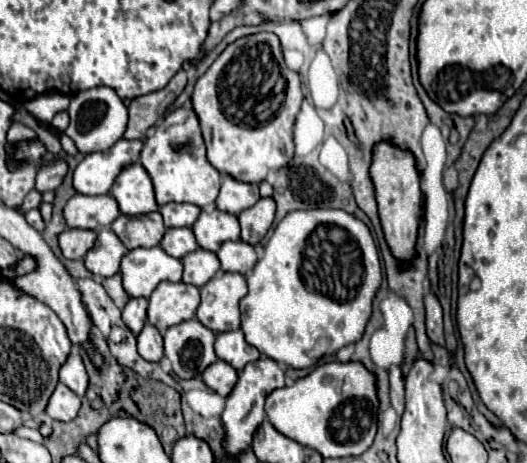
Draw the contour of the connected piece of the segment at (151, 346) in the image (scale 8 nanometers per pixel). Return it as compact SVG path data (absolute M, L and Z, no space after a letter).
M145 322L141 334L137 336L137 350L149 362L159 362L161 360L161 356L163 356L163 338L161 338L161 332L153 324Z

